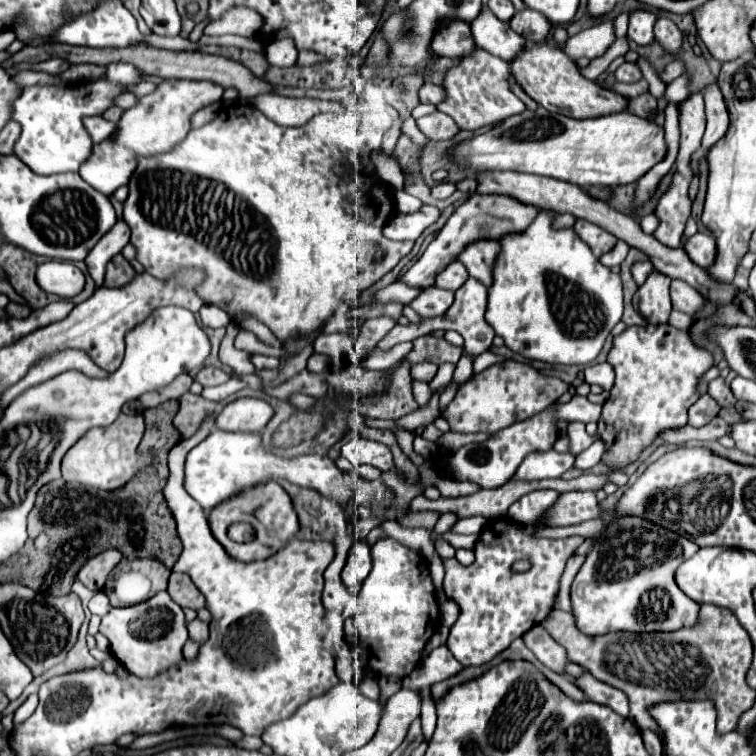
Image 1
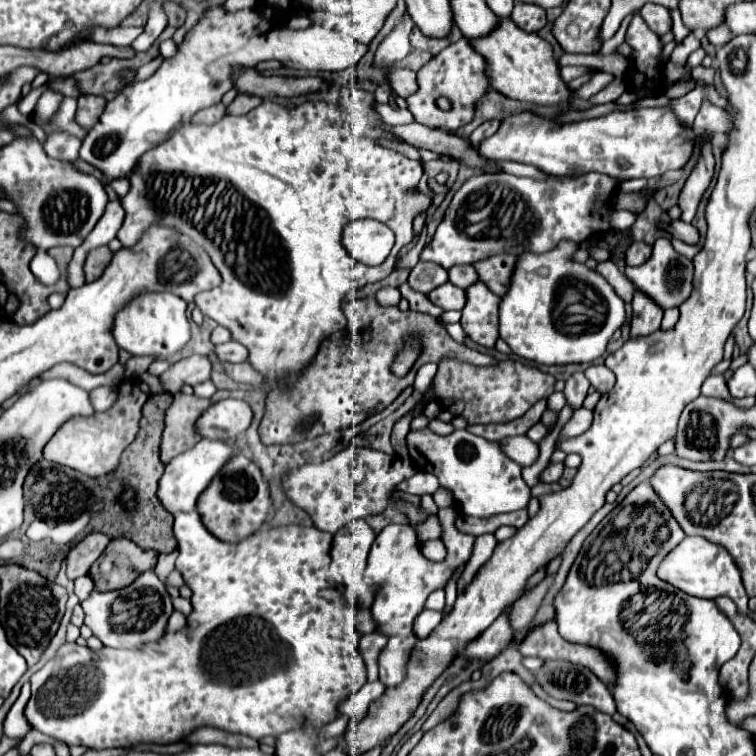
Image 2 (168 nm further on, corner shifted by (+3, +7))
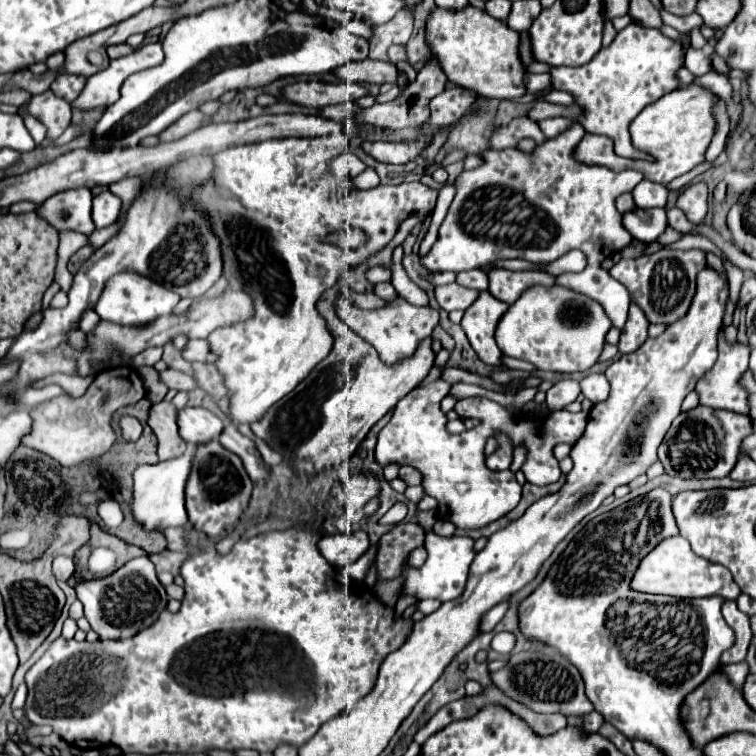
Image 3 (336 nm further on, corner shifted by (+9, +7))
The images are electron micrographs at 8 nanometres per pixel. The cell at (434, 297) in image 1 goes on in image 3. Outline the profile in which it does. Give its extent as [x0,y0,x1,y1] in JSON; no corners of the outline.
[435,284,477,312]

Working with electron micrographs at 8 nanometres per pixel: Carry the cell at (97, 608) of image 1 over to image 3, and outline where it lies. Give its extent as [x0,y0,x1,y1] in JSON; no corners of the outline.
[53,556,75,582]

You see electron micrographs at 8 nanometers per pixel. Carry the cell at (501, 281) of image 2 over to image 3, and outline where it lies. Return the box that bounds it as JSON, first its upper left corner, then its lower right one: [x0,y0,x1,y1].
[487,268,555,304]

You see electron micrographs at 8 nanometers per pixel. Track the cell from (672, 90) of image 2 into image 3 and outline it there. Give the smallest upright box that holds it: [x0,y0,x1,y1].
[693,72,733,108]

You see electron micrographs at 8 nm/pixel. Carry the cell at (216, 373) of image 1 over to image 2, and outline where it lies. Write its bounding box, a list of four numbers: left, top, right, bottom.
[159,356,211,394]

